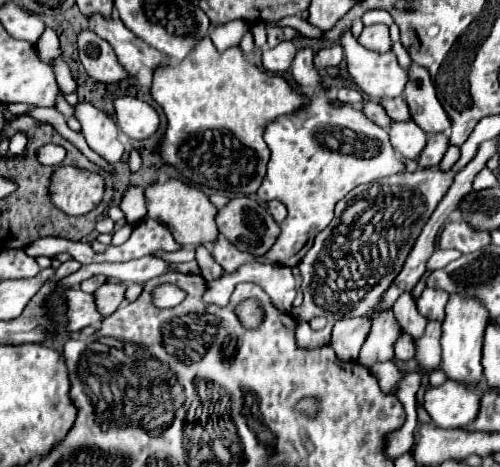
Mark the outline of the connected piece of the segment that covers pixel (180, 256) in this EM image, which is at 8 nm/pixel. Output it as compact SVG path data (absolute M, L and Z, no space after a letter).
M181 248L179 252L171 252L171 254L153 254L157 258L163 258L165 262L189 262L195 258L195 250L193 248Z

